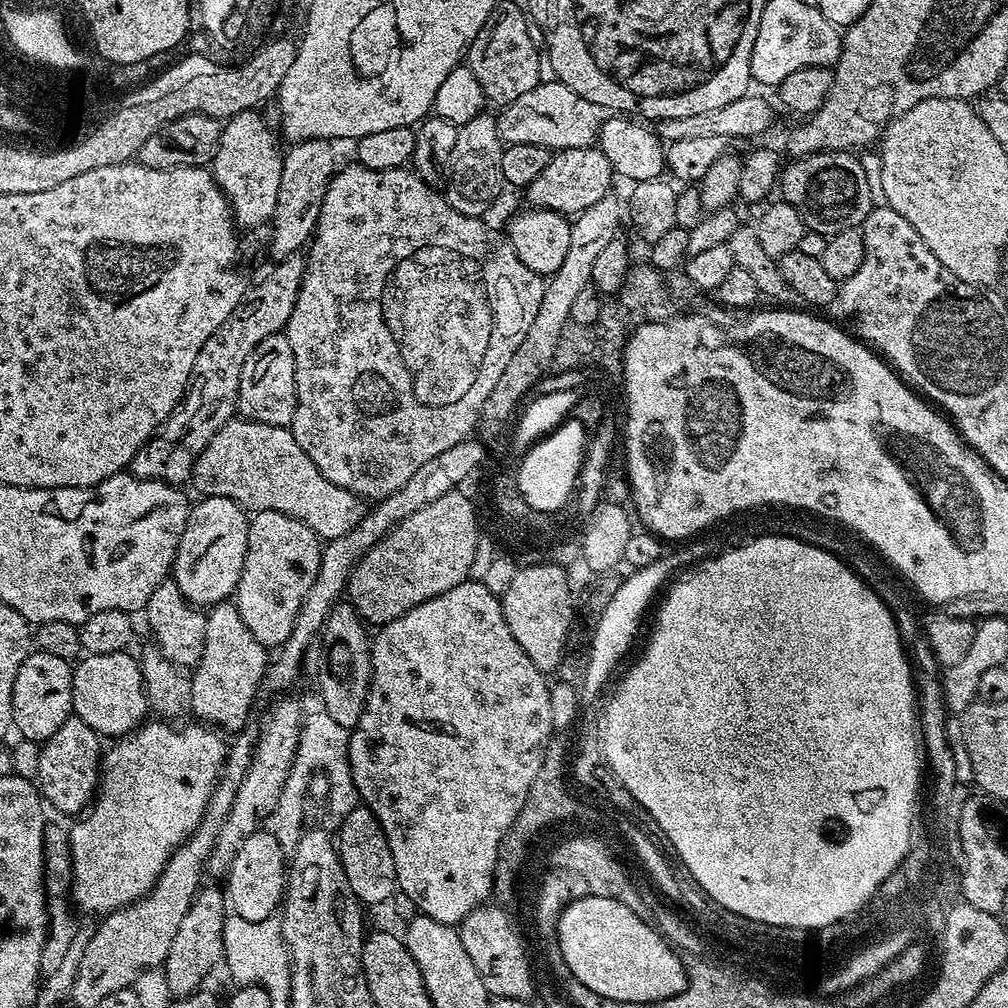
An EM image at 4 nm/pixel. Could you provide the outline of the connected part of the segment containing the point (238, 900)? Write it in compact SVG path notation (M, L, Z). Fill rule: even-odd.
M257 830L238 846L234 862L230 862L226 873L228 885L222 891L231 915L246 918L246 922L271 920L281 907L286 887L286 850L267 830Z

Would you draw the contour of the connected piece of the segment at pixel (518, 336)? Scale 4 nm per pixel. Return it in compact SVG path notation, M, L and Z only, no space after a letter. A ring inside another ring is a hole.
M349 162L343 168L344 165L333 175L330 186L326 190L326 198L322 198L322 210L316 219L316 231L312 233L310 247L306 252L304 277L302 278L302 286L298 290L298 298L294 302L294 314L290 314L288 324L284 327L282 333L290 342L290 350L294 350L296 405L294 406L294 418L290 427L294 438L298 442L298 446L302 446L302 450L306 450L306 454L310 454L310 462L314 462L314 466L318 466L318 470L322 470L322 474L326 474L326 478L330 478L330 482L334 482L334 486L342 486L342 490L350 490L365 501L375 502L386 498L390 494L394 494L402 486L406 486L406 482L410 482L410 477L423 464L430 462L430 458L438 458L438 454L442 454L442 450L450 450L450 446L469 439L475 433L472 431L475 430L476 423L481 423L484 403L486 398L490 398L490 390L494 390L494 385L497 384L502 370L506 370L514 350L518 350L518 346L522 346L522 338L526 338L526 333L530 330L530 326L534 323L534 318L538 314L538 306L542 306L542 294L544 293L546 280L545 277L539 276L534 270L530 270L530 266L526 266L526 262L522 262L522 258L518 258L518 254L508 240L507 235L500 233L499 236L498 233L491 232L483 224L485 221L479 216L458 214L458 210L454 210L454 206L450 206L447 195L440 193L439 196L434 190L436 188L431 183L424 181L411 167L370 170L361 164Z

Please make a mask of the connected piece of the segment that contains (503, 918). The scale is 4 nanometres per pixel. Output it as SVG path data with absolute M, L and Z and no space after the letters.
M500 906L488 907L474 909L458 926L462 946L466 946L466 954L470 954L470 962L474 962L474 970L478 970L489 997L532 1000L532 964L528 961L528 948L515 922L507 916L508 912Z

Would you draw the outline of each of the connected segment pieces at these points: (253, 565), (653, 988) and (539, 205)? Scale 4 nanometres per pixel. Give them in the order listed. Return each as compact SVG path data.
M262 510L249 519L246 562L242 562L242 578L238 578L234 603L246 630L250 630L254 638L258 638L263 648L279 649L286 642L286 638L290 638L290 630L294 630L294 622L304 605L304 599L314 586L314 578L318 578L321 547L320 537L314 534L314 530L310 530L310 526L306 526L306 522L298 522L298 518L278 514L278 510Z
M589 895L572 900L564 907L557 928L562 957L582 985L618 1002L634 1002L643 1006L646 1002L658 1002L674 998L688 984L685 961L680 961L677 949L655 928L651 928L633 909L614 898Z
M598 146L590 148L566 148L557 151L549 159L546 167L530 182L526 195L533 209L547 210L561 214L579 214L586 211L594 202L602 202L604 196L613 191L614 173L610 158L602 154Z

